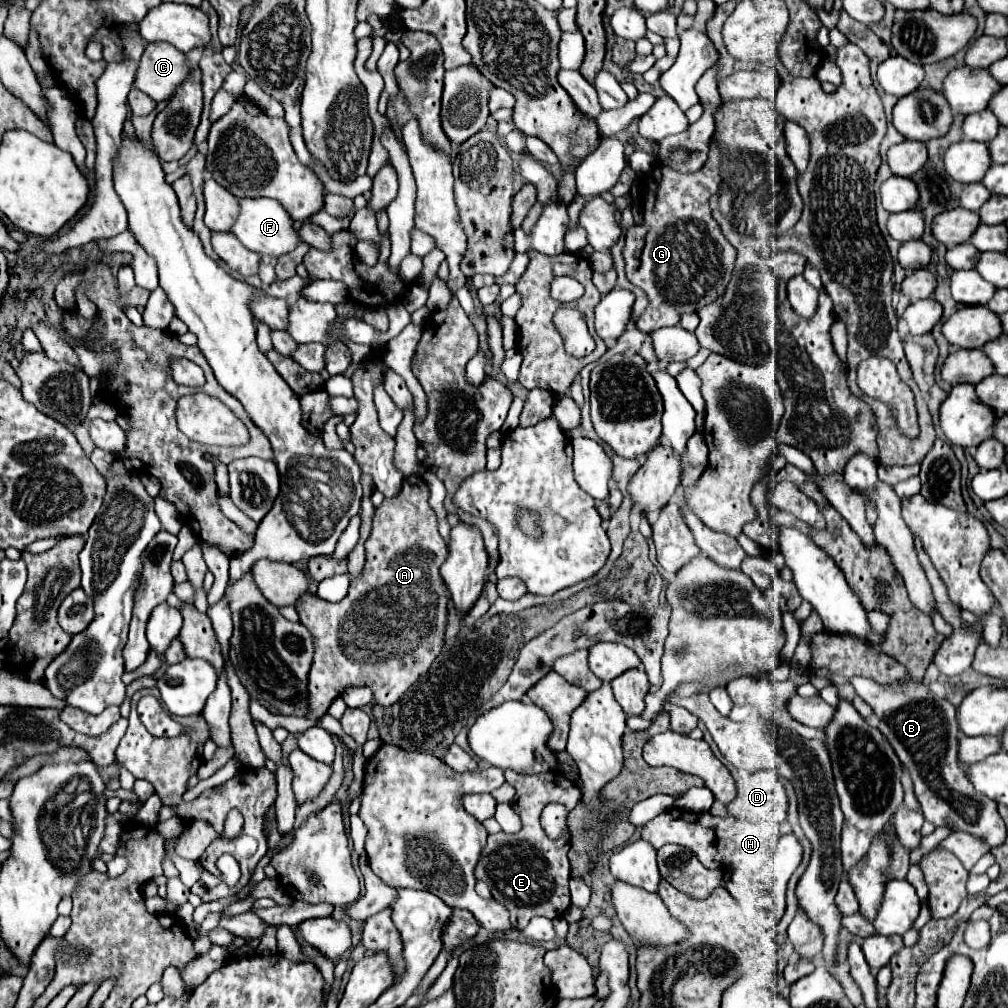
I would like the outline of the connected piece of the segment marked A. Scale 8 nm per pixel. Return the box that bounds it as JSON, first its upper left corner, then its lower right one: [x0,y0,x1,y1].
[297,475,447,719]

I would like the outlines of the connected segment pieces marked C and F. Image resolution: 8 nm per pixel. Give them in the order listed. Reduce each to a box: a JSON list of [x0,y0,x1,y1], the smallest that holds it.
[[135,43,191,103],[233,197,301,257]]

